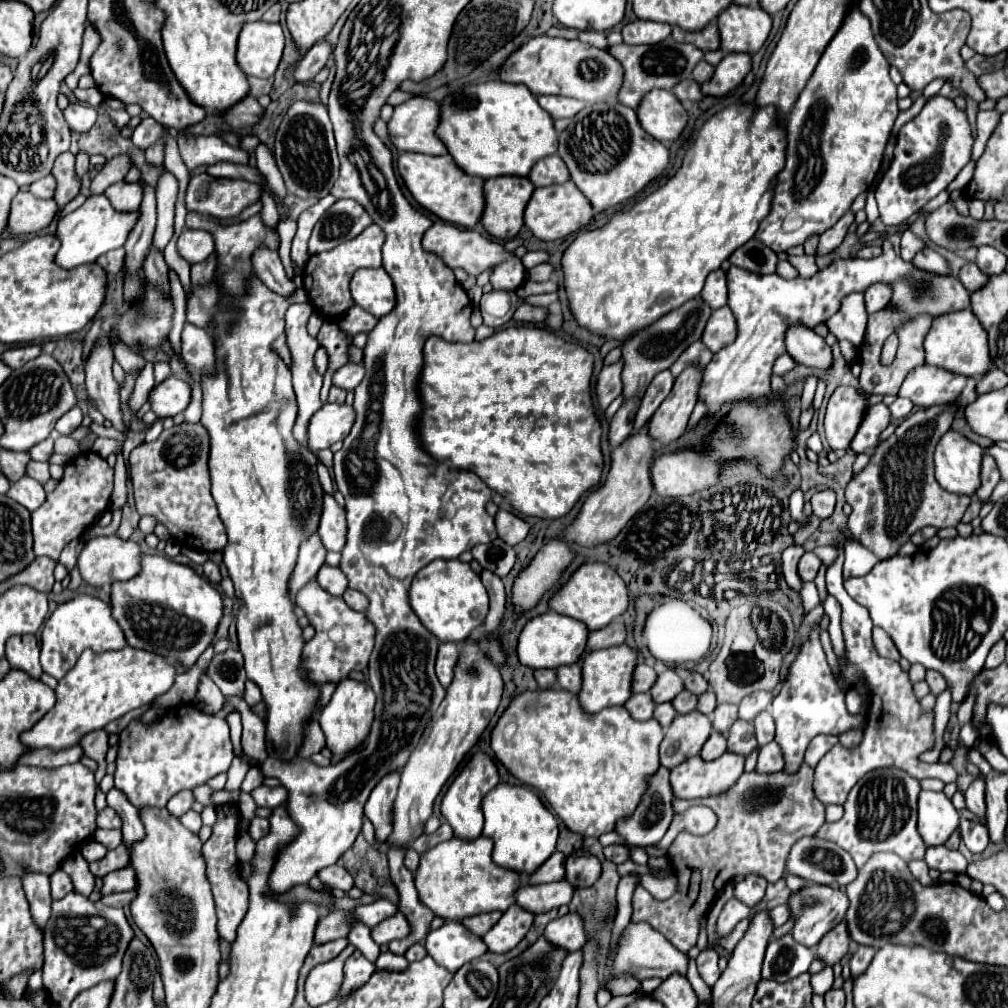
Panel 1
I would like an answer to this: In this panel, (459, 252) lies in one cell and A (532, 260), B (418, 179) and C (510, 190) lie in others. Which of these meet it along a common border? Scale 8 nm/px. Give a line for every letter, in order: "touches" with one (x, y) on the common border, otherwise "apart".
A: touches (522, 264)
B: touches (457, 224)
C: touches (496, 239)

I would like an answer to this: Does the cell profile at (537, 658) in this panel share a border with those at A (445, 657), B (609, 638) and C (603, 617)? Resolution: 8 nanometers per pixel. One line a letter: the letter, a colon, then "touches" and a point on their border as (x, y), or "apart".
A: apart
B: touches (586, 640)
C: touches (571, 617)

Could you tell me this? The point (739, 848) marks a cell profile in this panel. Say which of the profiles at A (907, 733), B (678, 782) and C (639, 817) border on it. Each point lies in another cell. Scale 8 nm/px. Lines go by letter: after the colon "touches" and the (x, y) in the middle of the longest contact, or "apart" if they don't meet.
A: touches (813, 790)
B: touches (708, 795)
C: touches (671, 805)

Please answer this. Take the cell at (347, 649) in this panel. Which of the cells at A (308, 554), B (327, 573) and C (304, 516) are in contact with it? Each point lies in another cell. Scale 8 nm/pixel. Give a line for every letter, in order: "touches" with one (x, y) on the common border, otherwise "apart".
A: touches (303, 585)
B: touches (324, 589)
C: touches (305, 668)

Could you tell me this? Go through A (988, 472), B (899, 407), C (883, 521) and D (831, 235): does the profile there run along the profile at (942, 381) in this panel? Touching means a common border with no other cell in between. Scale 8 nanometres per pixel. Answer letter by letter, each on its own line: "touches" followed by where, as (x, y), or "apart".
A: apart
B: touches (908, 399)
C: touches (940, 404)
D: apart

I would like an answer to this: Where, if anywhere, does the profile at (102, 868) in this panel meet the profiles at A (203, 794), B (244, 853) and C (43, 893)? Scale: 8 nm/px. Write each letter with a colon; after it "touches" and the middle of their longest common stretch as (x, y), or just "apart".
A: apart
B: apart
C: apart

